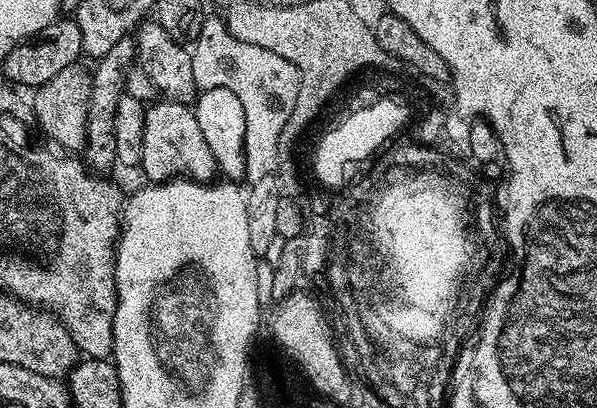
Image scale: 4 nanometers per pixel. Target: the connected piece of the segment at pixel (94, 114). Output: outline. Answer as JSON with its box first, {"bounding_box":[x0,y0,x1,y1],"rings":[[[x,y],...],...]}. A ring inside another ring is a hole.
{"bounding_box":[83,36,137,172],"rings":[[[132,36],[119,39],[107,55],[96,58],[92,66],[91,99],[87,105],[87,141],[83,148],[83,157],[86,164],[95,171],[108,172],[107,170],[117,161],[117,148],[115,147],[115,115],[117,104],[127,89],[127,74],[129,66],[137,56],[137,47]]]}

